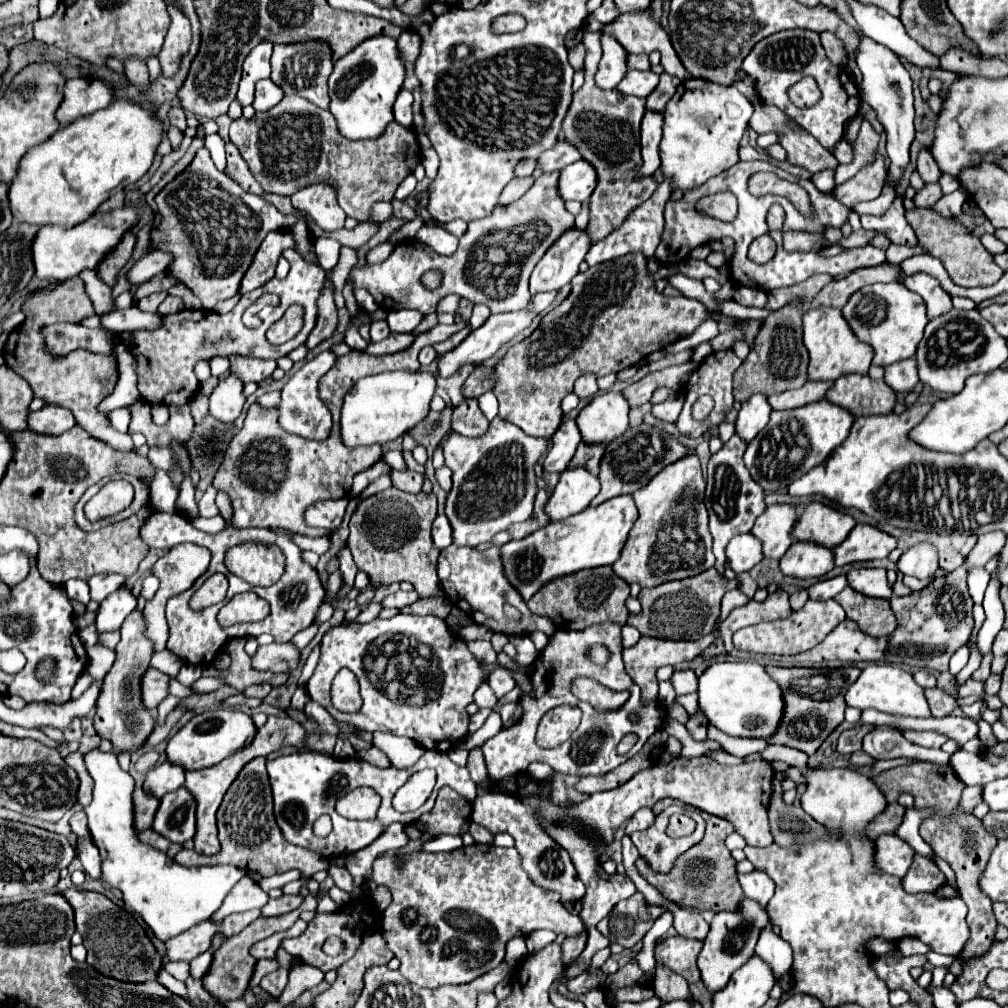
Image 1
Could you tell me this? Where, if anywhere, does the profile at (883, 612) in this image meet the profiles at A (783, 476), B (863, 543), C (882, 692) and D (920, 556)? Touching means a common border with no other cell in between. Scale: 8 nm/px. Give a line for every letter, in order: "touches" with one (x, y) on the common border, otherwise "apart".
A: apart
B: apart
C: apart
D: apart

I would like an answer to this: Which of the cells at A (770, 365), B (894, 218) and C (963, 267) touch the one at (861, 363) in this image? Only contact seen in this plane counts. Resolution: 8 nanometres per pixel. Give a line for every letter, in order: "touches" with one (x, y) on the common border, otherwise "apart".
A: touches (805, 347)
B: apart
C: apart

